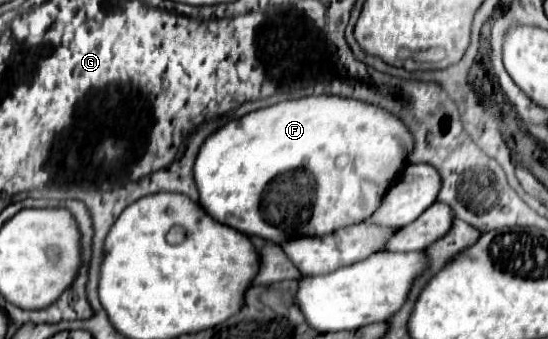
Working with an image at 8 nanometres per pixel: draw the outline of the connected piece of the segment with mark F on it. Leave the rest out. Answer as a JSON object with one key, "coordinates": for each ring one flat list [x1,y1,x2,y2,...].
{"coordinates":[[313,95,281,101,277,105,251,111,237,121,229,121,205,139,195,159,193,173,195,185,199,189,199,205,215,221,227,221,229,227,245,235,257,235,277,243,277,231,273,231,269,223,261,223,261,215,257,215,261,191,265,191,265,183,269,183,273,175,281,175,281,171,297,171,297,167,301,165,309,167,309,175,317,179,317,207,313,207,313,223,309,223,309,235,327,235,337,231,339,227,355,225,361,219,373,215,373,211,381,205,381,199,389,189,389,183,393,183,393,177,397,177,401,165,407,163,407,155,411,153,411,149,411,133,397,117,393,117,385,109,357,99]]}

